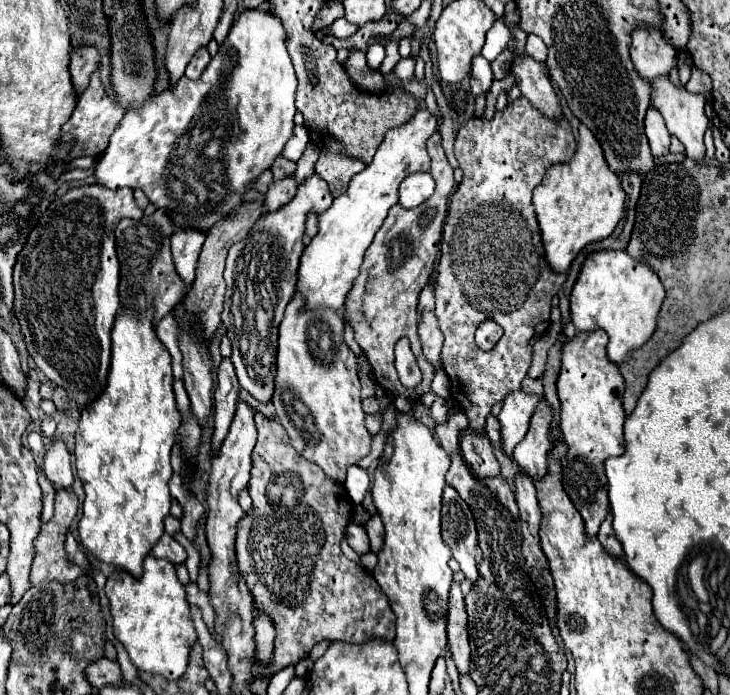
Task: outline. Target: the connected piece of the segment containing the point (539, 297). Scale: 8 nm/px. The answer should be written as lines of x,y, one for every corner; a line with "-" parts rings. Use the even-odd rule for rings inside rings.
520,97
512,103
508,103
502,111
496,111
492,119
468,119
466,123
462,123
458,135
456,135
456,159
460,163
460,169
464,173
464,179
462,183
456,187
456,191
452,193
450,197
450,205
448,205
448,217
444,221
444,229
442,229
442,241
440,241
440,261
438,261
438,267
436,267
436,285
434,285
434,291
436,291
436,317
438,317
438,323
440,323
440,331
444,333
444,349
442,349
442,367
446,371
446,375
450,377
450,385
452,385
452,395
458,399
458,403
462,405
464,413
468,415
468,421
470,421
470,429
474,431
484,431
484,423
486,423
486,417
490,415
490,409
494,403
502,401
510,391
514,389
520,389
520,383
530,367
530,361
532,361
532,345
536,339
542,337
542,333
548,329
550,325
550,301
552,297
558,293
558,289
562,287
562,283
566,281
566,273
558,275
558,273
552,273
552,269
548,269
548,261
544,257
544,245
542,245
542,237
540,237
540,229
536,225
536,213
534,213
534,205
532,205
532,191
534,187
544,179
546,175
546,169
552,167
554,163
562,163
562,161
570,161
572,155
574,155
574,149
576,149
576,141
574,141
574,135
572,135
572,129
570,129
570,123
562,117
558,121
542,115
538,109
534,109
534,105
526,99
526,97
-
486,319
492,319
496,321
502,329
504,329
504,335
502,339
494,345
494,349
490,351
482,351
480,347
476,347
474,343
474,331
478,329
480,323
484,323

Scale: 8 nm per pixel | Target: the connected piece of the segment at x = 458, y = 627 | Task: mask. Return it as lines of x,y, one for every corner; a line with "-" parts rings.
452,583
448,597
448,647
452,653
452,661
460,673
468,673
470,667
470,645
466,631
466,607
464,595
460,591
460,583

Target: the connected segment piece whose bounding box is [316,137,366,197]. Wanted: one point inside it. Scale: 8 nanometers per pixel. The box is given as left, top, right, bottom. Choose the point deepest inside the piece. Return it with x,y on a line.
334,166

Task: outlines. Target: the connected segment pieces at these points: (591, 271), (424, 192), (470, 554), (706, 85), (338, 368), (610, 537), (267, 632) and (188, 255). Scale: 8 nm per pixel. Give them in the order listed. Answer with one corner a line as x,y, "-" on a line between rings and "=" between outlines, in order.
602,249
586,257
570,293
570,315
578,331
604,329
608,333
608,357
622,363
634,349
644,345
656,329
656,317
664,299
664,285
644,261
636,261
628,251
=
416,173
416,175
410,175
400,185
398,203
406,209
412,209
412,207
418,207
420,203
424,203
432,193
434,193
434,179
430,177
430,173
=
446,485
442,497
442,537
444,543
452,549
454,559
460,563
466,581
474,583
478,579
476,567
478,533
470,507
466,505
466,501
460,499
460,495
450,485
=
692,67
692,77
690,77
690,81
686,83
686,89
690,91
690,93
704,93
704,97
712,97
710,93
712,93
712,83
710,83
710,77
704,73
704,71
700,71
700,69
696,69
696,67
=
296,293
292,297
292,301
286,305
286,311
284,311
284,319
280,321
278,325
278,373
276,373
276,381
274,381
274,395
272,395
272,405
276,409
276,421
286,429
288,437
290,437
290,443
292,447
308,461
316,463
330,479
334,481
344,481
346,479
346,469
350,465
354,465
356,461
360,461
362,457
366,457
370,453
370,443
372,443
372,435
366,431
366,425
364,425
364,411
362,411
362,405
360,405
360,381
358,381
358,373
356,373
356,355
352,353
352,349
346,345
344,341
344,317
338,315
334,309
304,309
304,297
300,297
300,293
=
608,513
608,517
602,521
600,531
598,531
598,541
604,545
604,549
610,555
622,557
622,545
620,545
618,537
614,535
614,529
612,529
612,513
=
254,609
254,629
256,629
256,655
260,661
268,663
274,651
274,625
272,621
=
176,229
172,233
174,265
178,275
188,287
194,281
194,271
196,271
196,263
198,263
198,255
204,239
206,239
206,233
200,233
194,229

